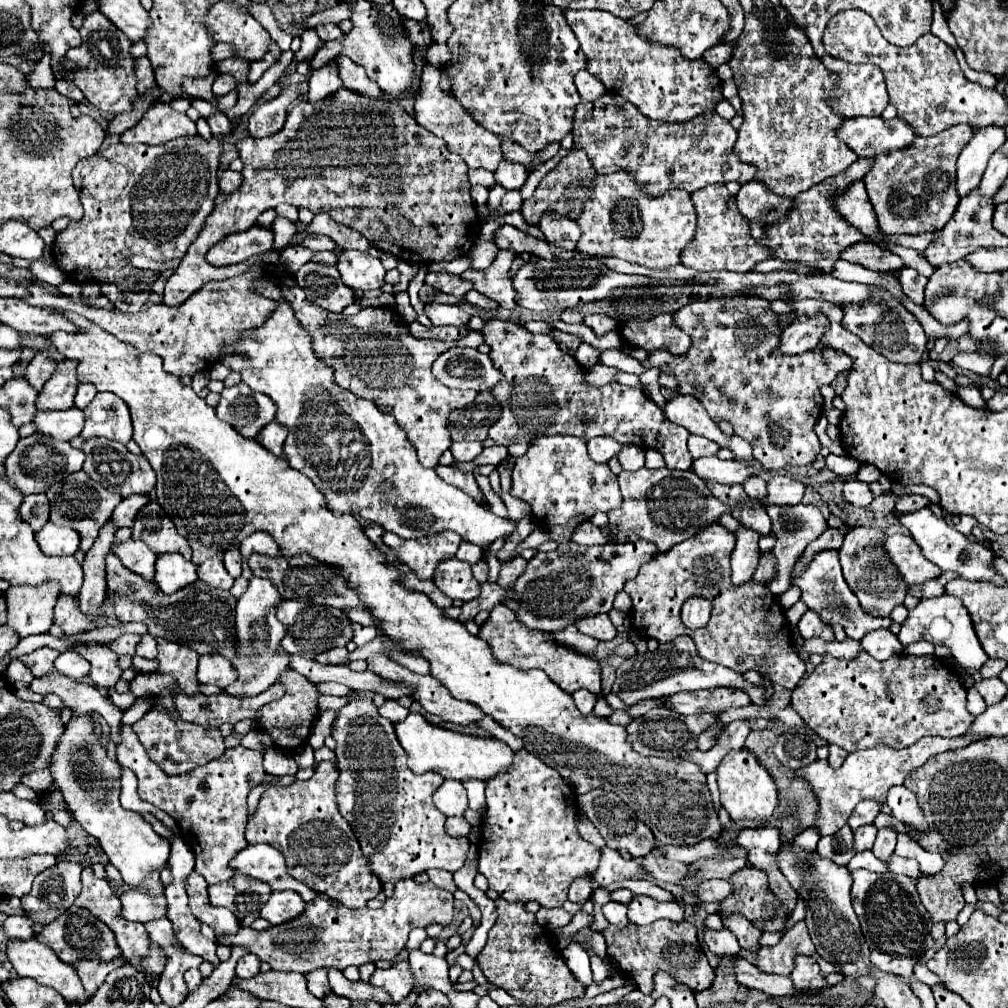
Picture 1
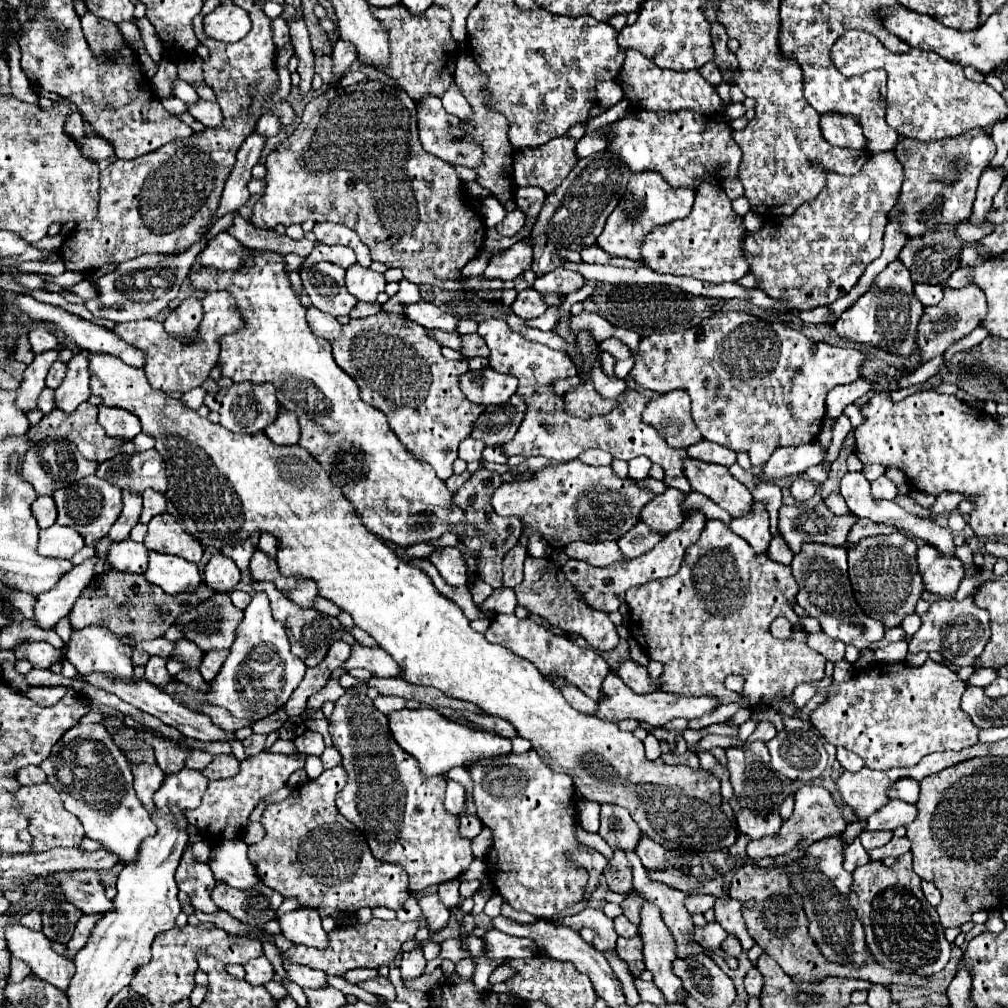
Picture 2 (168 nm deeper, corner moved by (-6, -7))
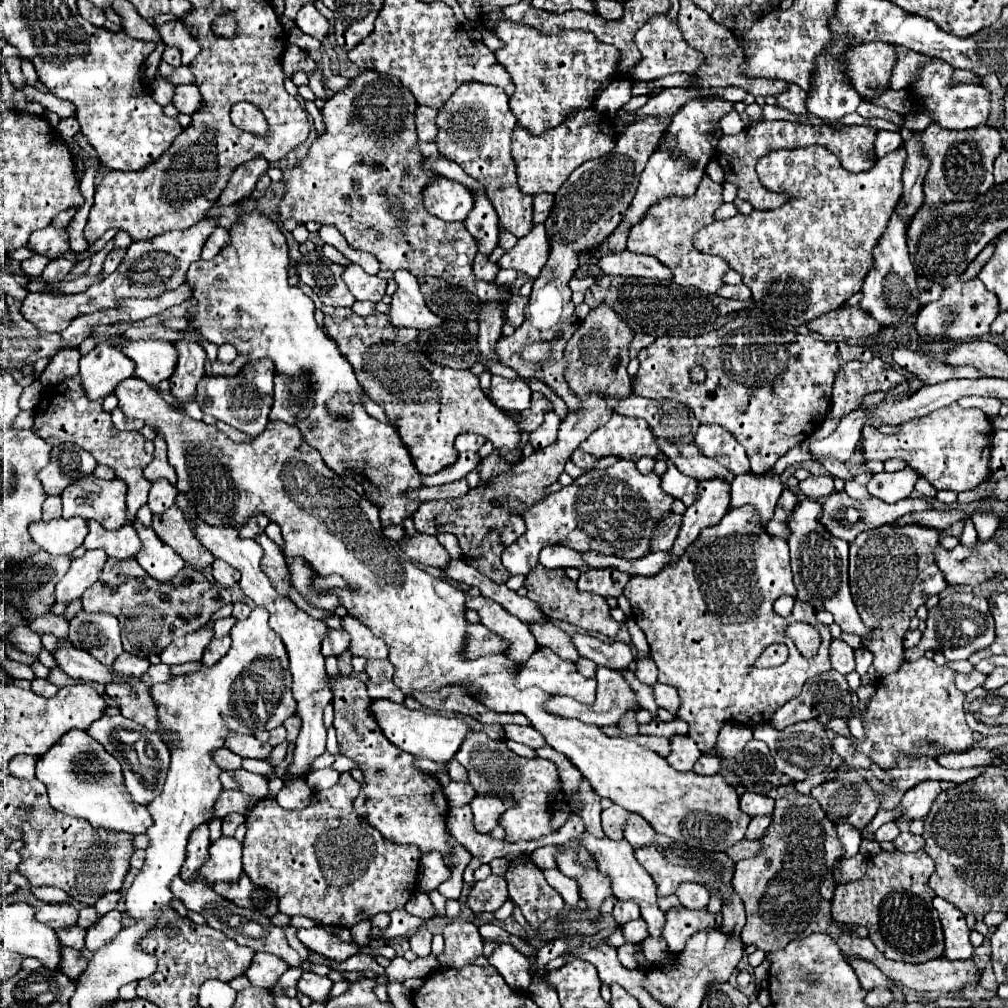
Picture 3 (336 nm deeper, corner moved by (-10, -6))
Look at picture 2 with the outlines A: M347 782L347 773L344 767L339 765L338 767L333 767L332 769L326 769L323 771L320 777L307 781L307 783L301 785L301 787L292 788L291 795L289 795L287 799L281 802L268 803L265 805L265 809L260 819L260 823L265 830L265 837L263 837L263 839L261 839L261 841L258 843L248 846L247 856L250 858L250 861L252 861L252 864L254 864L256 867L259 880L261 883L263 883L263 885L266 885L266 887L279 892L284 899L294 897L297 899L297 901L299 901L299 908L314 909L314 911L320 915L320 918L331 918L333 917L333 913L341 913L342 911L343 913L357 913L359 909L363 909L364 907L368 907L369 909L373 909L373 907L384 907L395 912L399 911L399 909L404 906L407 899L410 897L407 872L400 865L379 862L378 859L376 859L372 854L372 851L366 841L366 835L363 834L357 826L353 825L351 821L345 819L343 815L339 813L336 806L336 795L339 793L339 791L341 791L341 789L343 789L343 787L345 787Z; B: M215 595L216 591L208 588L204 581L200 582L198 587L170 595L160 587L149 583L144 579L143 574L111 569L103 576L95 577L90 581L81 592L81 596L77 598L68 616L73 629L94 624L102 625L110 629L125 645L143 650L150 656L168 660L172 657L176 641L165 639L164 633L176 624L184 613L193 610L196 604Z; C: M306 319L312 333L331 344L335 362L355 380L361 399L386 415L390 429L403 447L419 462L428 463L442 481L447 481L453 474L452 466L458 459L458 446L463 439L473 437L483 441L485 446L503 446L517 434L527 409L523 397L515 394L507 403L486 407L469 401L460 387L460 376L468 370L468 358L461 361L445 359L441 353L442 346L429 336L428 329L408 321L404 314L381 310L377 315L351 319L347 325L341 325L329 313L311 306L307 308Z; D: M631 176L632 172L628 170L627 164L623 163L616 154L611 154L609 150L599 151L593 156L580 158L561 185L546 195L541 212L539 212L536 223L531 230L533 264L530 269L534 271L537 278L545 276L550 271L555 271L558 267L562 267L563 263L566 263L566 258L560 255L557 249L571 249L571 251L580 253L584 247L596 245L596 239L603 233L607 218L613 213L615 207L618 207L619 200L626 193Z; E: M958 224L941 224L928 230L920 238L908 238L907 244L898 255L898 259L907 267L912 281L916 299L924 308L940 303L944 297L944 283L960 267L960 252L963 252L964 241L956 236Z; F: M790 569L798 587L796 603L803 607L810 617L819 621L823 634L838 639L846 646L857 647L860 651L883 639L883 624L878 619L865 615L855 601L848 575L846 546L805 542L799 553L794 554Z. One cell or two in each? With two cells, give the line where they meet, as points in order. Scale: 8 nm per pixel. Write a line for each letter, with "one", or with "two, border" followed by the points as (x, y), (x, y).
A: one
B: two, border (162, 637), (158, 636), (150, 640), (143, 640), (136, 647)
C: two, border (485, 407), (475, 420), (470, 436)
D: one
E: two, border (914, 284), (916, 282), (927, 282), (943, 286)
F: one

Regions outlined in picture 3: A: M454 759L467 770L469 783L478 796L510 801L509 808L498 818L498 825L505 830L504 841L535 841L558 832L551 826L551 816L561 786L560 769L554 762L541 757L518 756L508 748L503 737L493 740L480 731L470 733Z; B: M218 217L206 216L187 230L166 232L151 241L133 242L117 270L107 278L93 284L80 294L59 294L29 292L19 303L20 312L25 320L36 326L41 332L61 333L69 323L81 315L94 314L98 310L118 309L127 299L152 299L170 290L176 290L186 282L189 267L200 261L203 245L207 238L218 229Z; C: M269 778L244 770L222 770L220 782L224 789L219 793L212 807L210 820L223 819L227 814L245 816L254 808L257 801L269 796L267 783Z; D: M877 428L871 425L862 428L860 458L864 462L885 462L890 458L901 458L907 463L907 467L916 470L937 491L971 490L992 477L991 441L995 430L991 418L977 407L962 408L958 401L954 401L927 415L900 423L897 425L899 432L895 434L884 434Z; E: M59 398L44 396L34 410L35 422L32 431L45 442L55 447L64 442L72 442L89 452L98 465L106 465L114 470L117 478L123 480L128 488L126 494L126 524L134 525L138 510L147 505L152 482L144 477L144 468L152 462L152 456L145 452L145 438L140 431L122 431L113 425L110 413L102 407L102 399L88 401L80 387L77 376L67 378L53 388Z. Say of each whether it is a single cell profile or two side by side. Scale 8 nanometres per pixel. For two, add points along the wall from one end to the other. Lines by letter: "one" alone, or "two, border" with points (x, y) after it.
A: one
B: one
C: two, border (224, 789), (238, 789), (257, 800)
D: one
E: one

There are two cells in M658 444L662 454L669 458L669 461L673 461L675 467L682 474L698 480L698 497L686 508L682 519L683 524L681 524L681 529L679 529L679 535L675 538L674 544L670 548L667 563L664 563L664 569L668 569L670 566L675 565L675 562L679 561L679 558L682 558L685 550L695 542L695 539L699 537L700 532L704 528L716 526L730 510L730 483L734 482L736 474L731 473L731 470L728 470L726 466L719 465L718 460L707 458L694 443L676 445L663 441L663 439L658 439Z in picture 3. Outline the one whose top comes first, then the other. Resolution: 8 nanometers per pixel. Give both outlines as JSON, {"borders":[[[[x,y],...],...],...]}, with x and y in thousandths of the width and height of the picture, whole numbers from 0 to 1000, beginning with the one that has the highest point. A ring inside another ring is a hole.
{"borders":[[[[653,436],[653,440],[657,450],[664,454],[664,457],[668,457],[677,470],[685,474],[692,477],[713,474],[713,477],[719,477],[722,480],[728,478],[730,474],[730,470],[725,469],[720,462],[713,461],[712,456],[701,454],[688,439],[671,441]]],[[[713,474],[692,477],[692,493],[678,510],[678,520],[665,544],[659,564],[670,561],[677,554],[680,546],[689,538],[698,524],[710,522],[717,515],[724,506],[724,485],[724,480],[713,477]]]]}

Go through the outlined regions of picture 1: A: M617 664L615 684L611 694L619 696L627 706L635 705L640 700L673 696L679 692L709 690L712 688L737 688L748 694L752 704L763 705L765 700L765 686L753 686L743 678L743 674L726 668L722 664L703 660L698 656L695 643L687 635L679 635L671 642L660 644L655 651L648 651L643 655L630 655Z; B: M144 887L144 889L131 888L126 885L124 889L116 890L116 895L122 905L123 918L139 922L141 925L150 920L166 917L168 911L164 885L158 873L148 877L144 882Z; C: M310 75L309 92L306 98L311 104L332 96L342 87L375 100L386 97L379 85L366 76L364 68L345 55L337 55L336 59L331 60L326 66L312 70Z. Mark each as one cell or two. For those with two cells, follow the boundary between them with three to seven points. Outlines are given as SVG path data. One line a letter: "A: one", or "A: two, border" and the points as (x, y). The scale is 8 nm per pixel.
A: one
B: one
C: two, border (336, 59), (337, 75), (343, 86)

